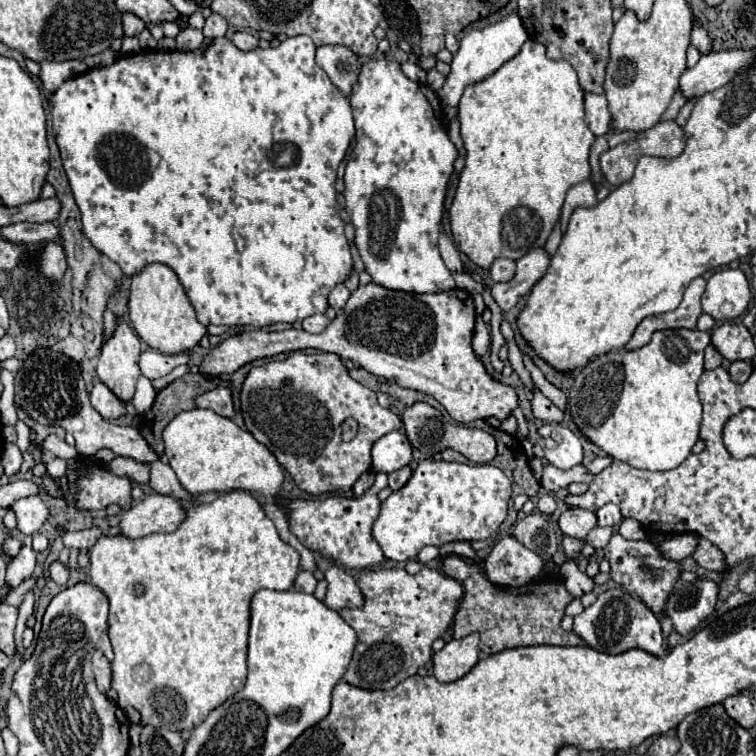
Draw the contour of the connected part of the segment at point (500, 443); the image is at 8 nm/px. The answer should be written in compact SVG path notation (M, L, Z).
M477 419L469 423L468 426L482 429L496 439L498 453L492 459L492 465L502 469L510 477L512 487L514 487L514 495L526 493L530 497L530 495L538 493L540 485L534 479L534 475L528 467L528 459L524 455L524 449L516 437L504 433L502 429L494 429L486 420Z

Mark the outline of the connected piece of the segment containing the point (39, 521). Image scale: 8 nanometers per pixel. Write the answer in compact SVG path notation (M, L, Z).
M24 497L12 505L18 519L18 529L24 535L34 535L48 519L48 507L40 497Z

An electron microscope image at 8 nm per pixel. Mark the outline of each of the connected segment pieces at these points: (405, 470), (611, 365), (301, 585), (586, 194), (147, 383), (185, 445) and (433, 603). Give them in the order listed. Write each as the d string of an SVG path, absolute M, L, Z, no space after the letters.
M406 465L406 467L402 467L402 469L398 469L398 471L392 471L392 473L388 473L388 487L392 489L392 491L396 491L396 489L402 489L404 485L406 485L406 481L408 481L408 477L412 475L412 469Z
M690 329L656 331L640 349L626 351L616 349L592 359L584 369L574 373L574 385L570 389L570 411L580 431L600 449L604 449L616 461L624 461L638 469L666 471L678 467L698 441L698 429L702 421L702 403L698 399L698 379L704 371L702 357L710 345L710 333Z
M300 571L294 579L294 589L302 593L314 593L316 589L316 577L310 571Z
M590 179L574 185L568 195L566 195L566 201L564 201L564 207L562 207L562 231L566 229L568 225L568 217L570 213L576 209L576 207L594 207L598 201L596 201L596 191L594 191L594 185Z
M140 377L138 379L138 387L136 387L136 395L132 399L132 405L136 407L136 411L140 415L144 415L150 407L152 407L152 401L156 397L156 391L152 387L152 381L146 379L146 377Z
M196 407L192 411L178 413L164 427L162 439L166 445L164 453L170 459L170 467L178 475L178 481L192 495L202 495L202 493L210 493L210 491L234 491L234 489L242 489L242 491L250 491L250 493L258 493L258 495L276 495L282 481L284 481L282 465L276 461L274 453L266 445L258 443L250 431L240 429L232 419L222 417L222 415L214 413L212 409L198 409Z
M426 565L416 575L408 575L404 569L370 569L360 575L358 585L366 597L366 607L340 611L344 621L348 621L348 625L352 625L352 629L358 633L356 651L348 671L344 673L344 681L362 689L392 689L400 681L416 675L418 667L424 667L432 659L432 643L442 637L452 623L464 589L456 579L446 577L444 573L434 571Z

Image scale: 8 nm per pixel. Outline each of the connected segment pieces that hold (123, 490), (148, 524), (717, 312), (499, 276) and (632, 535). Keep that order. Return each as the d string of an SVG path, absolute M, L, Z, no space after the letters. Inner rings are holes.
M94 463L92 477L80 479L80 487L82 489L78 489L78 499L76 499L78 509L94 511L94 509L108 507L112 503L126 507L132 501L130 479L108 473L108 469L100 463Z
M146 495L140 503L132 505L128 511L124 511L120 527L122 533L136 539L150 533L172 533L178 529L178 525L186 519L186 509L174 499L172 495Z
M728 269L714 273L708 279L706 291L702 295L704 313L712 315L716 321L728 321L740 317L752 299L750 283L740 269Z
M504 257L496 259L490 267L490 277L492 277L494 283L510 281L514 277L514 273L516 273L516 263L510 261L510 259L504 259Z
M624 519L624 521L620 523L618 533L620 533L622 537L626 537L626 539L644 539L644 537L646 537L642 525L640 525L636 519Z

